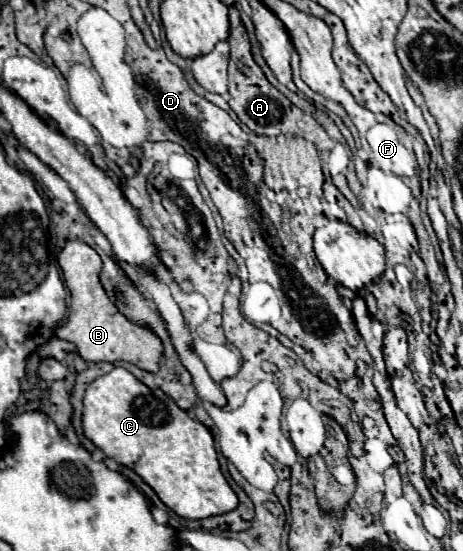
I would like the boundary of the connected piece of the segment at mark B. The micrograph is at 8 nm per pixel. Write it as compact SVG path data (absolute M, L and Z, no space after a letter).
M70 240L58 254L58 264L64 274L64 282L70 290L72 302L68 312L68 322L56 328L56 336L72 342L78 348L78 354L86 362L116 362L126 360L146 372L158 372L158 360L162 356L162 342L150 330L132 324L124 318L116 306L106 296L100 284L100 256L82 240Z

